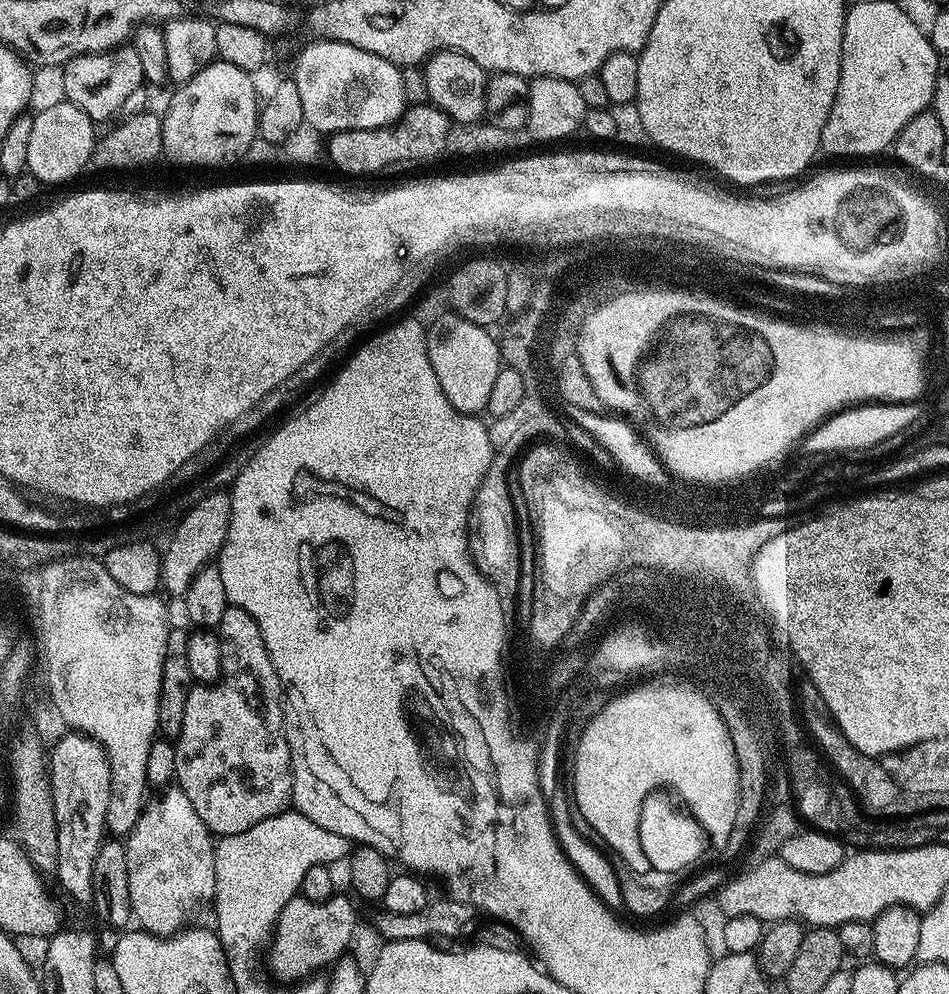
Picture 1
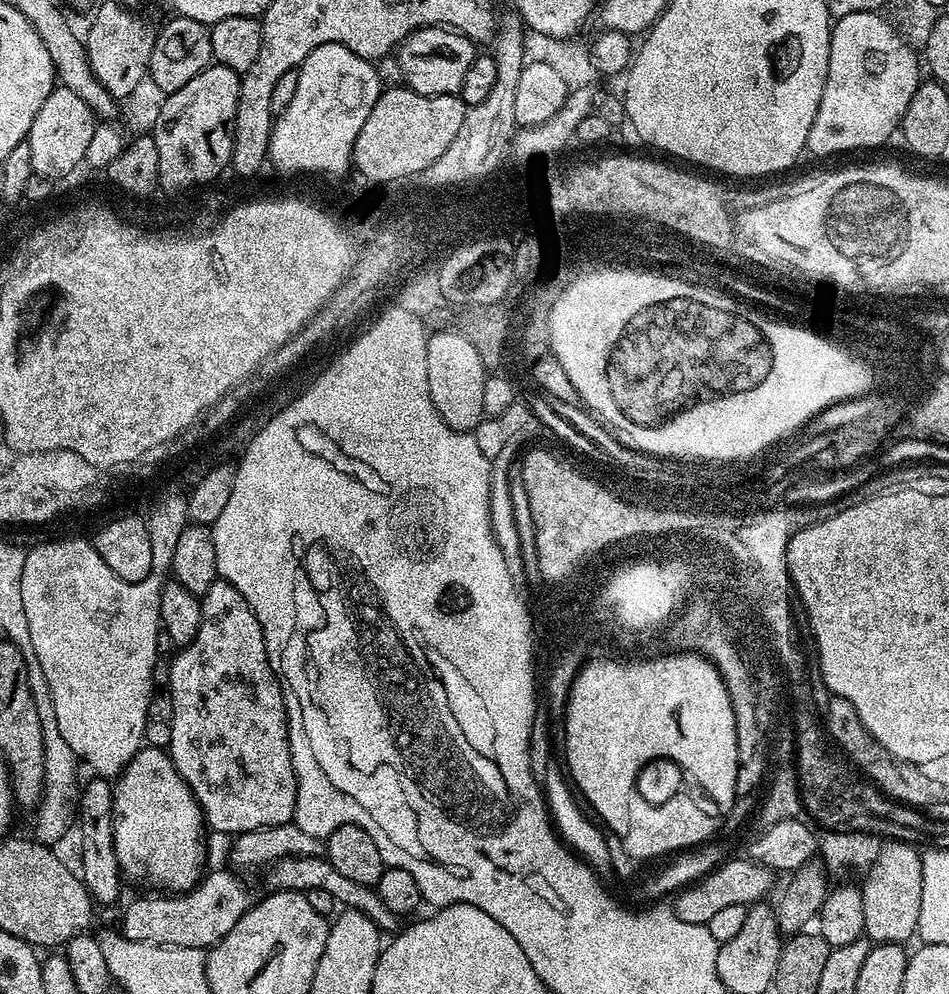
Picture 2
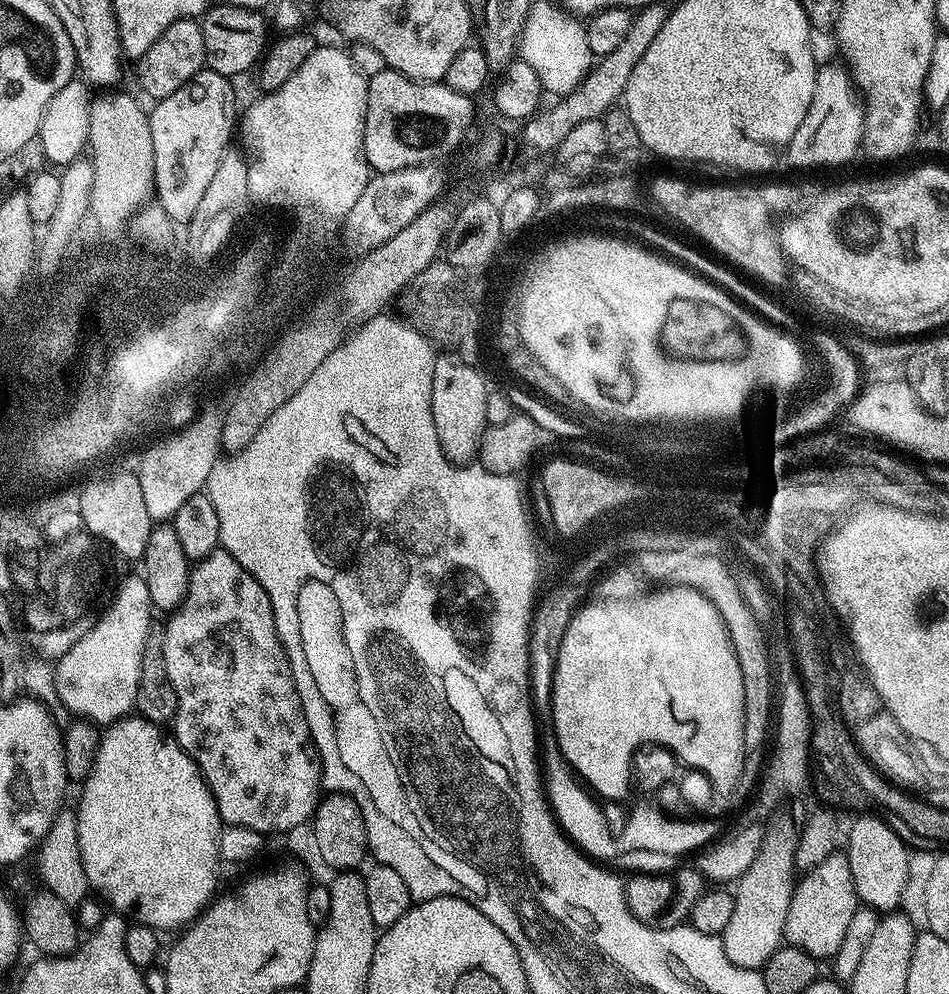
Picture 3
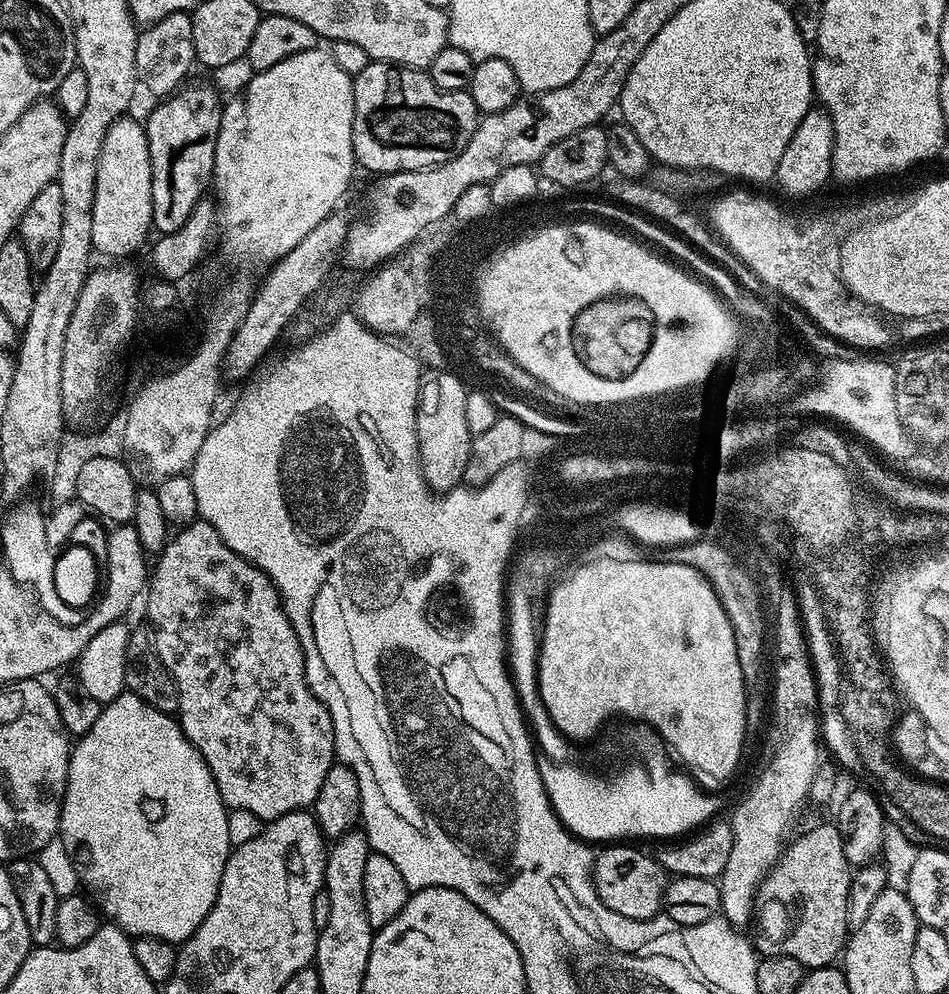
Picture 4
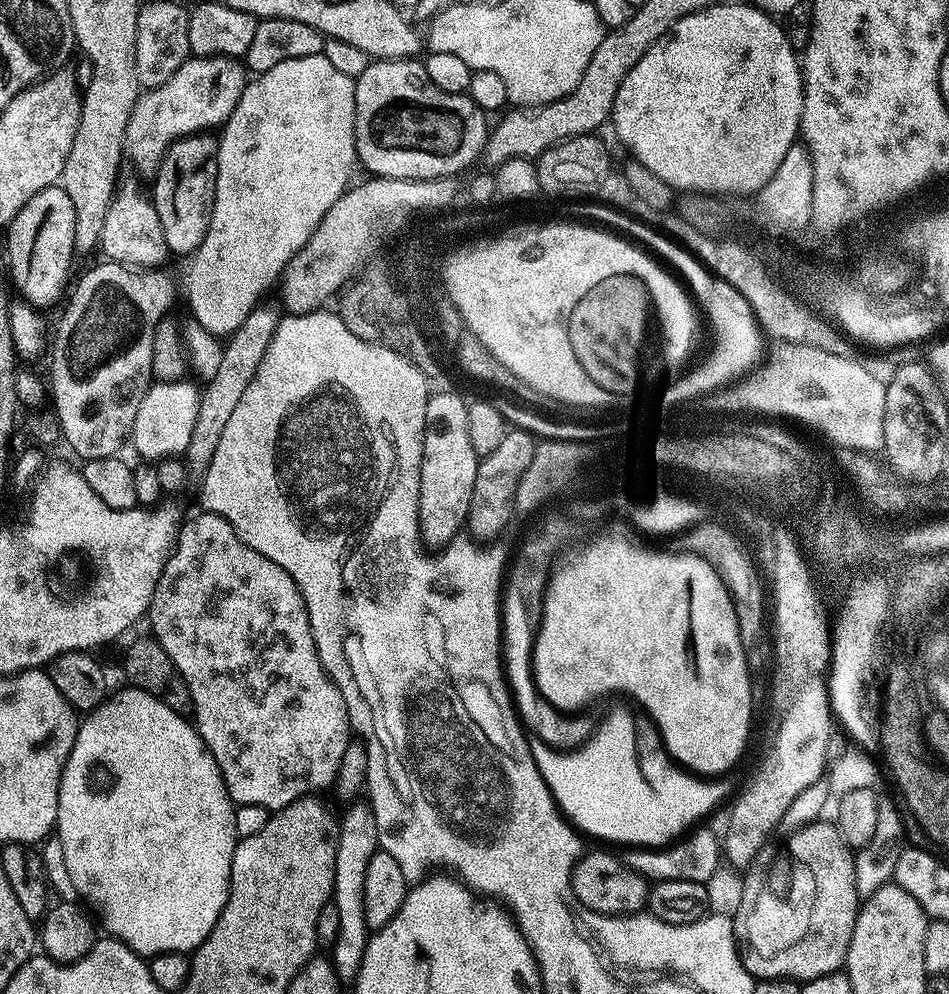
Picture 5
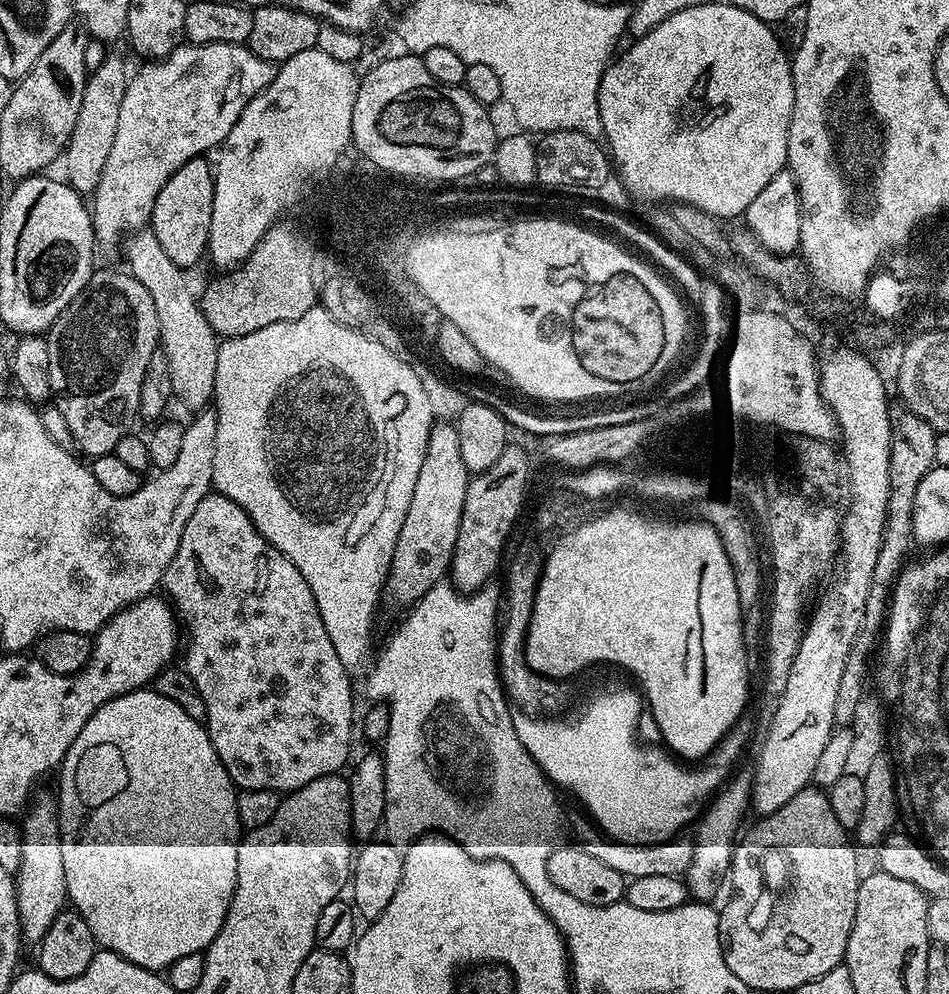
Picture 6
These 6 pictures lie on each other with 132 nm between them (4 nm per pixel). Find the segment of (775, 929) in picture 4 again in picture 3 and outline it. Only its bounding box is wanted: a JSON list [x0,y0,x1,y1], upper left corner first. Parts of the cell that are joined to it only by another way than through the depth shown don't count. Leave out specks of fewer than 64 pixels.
[784,855,857,958]

